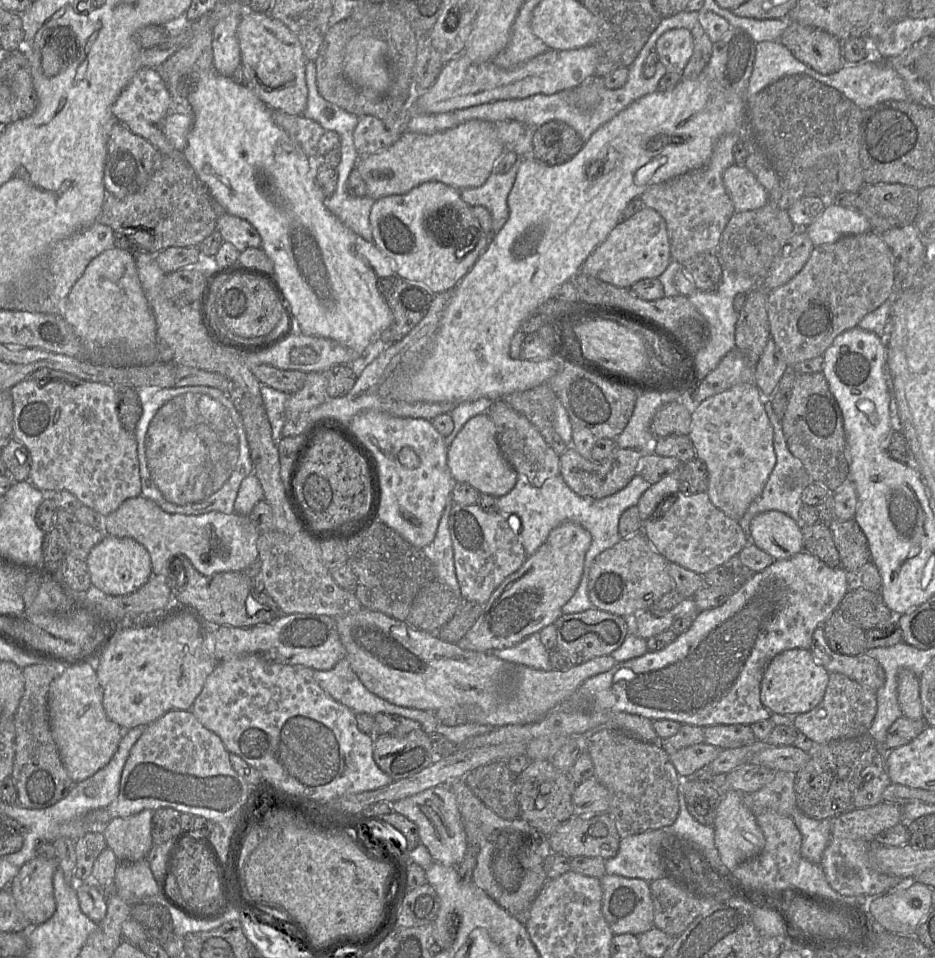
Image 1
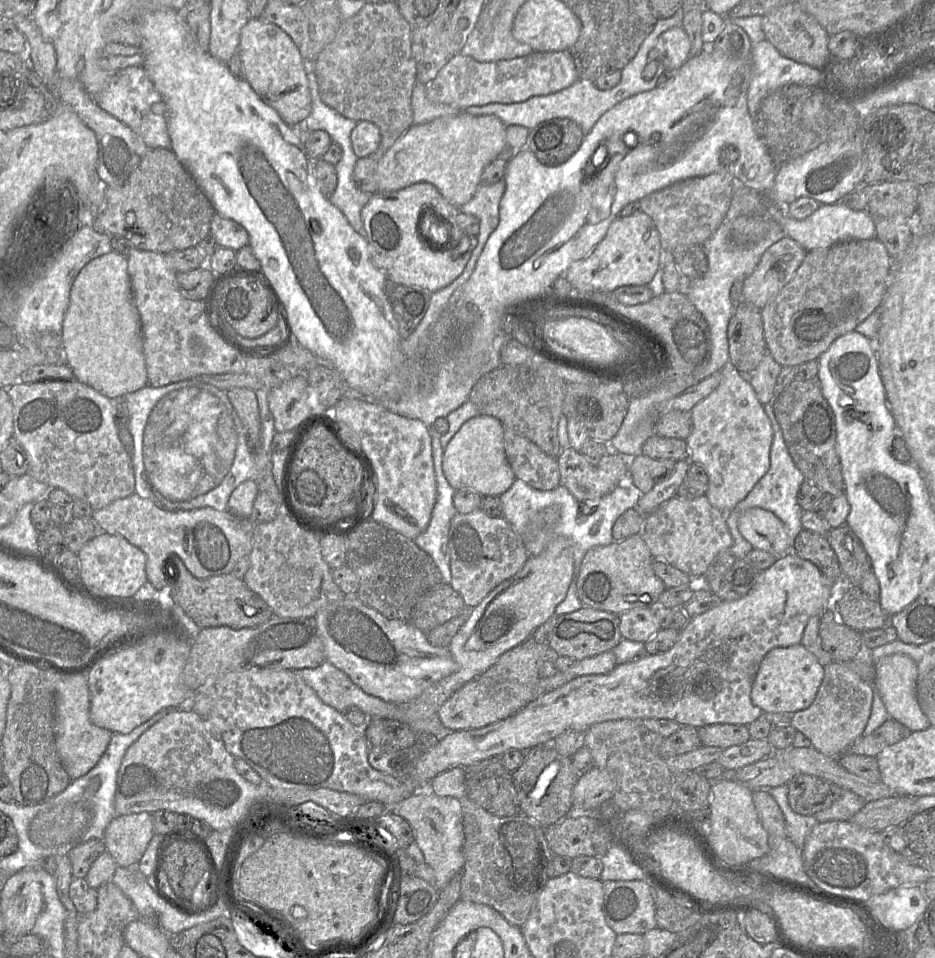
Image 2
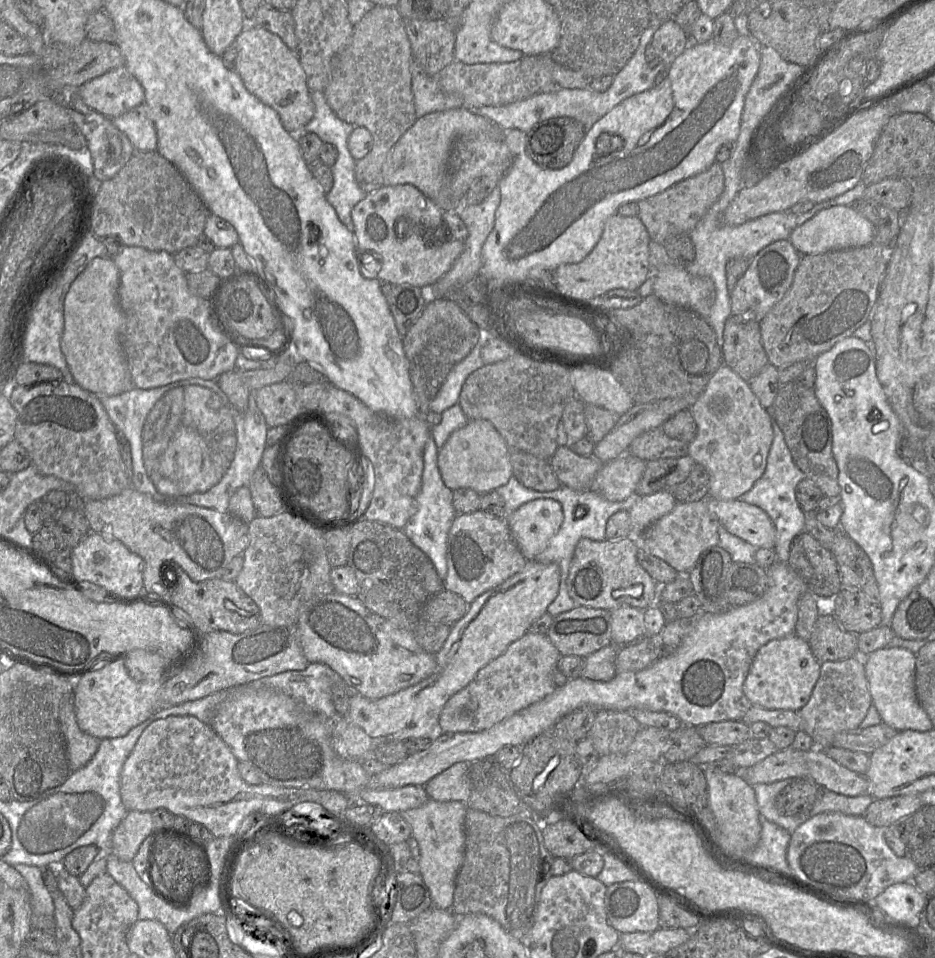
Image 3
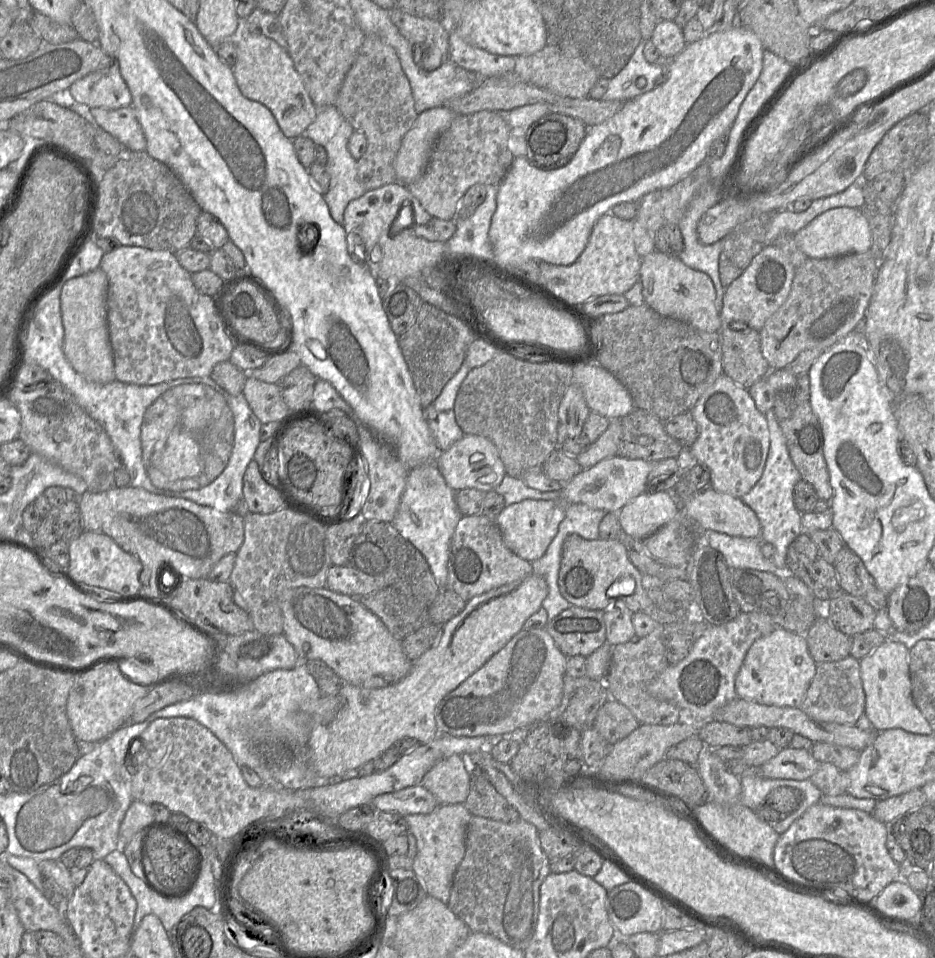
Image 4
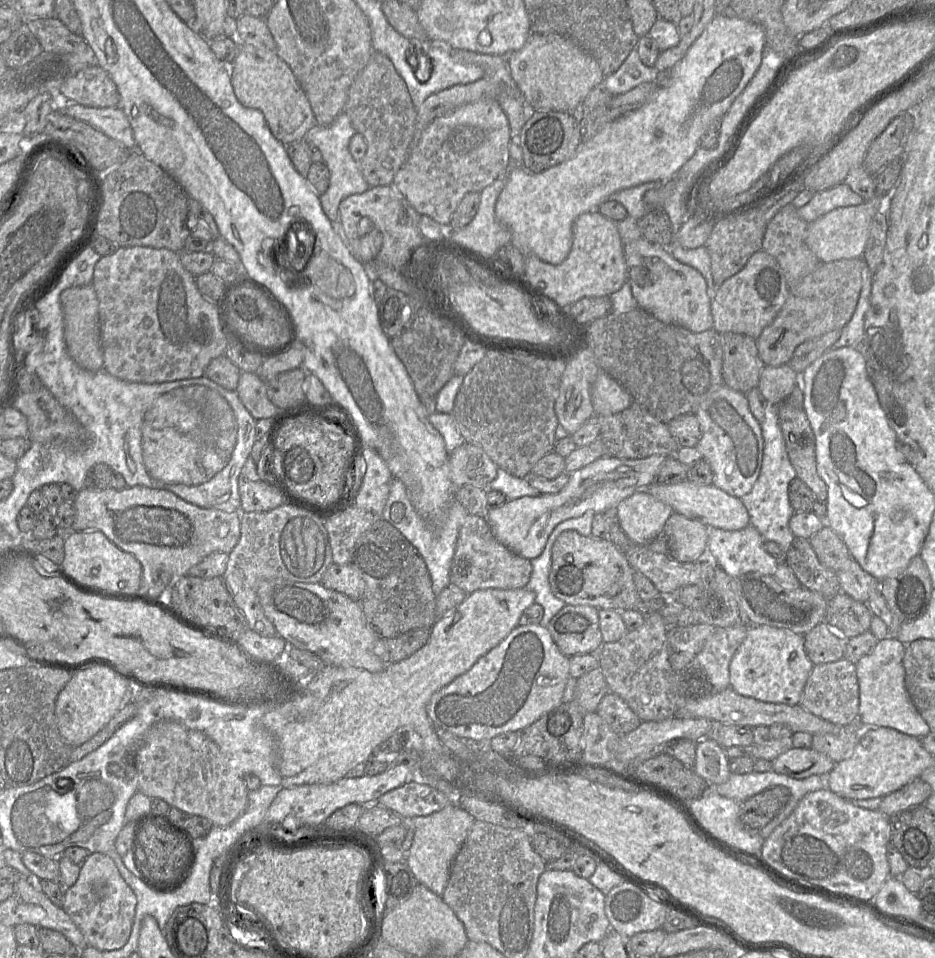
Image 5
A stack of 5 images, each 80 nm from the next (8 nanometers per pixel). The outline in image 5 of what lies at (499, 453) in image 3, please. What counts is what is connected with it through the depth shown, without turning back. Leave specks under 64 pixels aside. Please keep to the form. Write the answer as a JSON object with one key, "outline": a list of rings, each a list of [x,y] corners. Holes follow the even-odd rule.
{"outline":[[[467,442],[449,454],[449,465],[455,488],[473,485],[488,489],[499,469],[483,449]]]}

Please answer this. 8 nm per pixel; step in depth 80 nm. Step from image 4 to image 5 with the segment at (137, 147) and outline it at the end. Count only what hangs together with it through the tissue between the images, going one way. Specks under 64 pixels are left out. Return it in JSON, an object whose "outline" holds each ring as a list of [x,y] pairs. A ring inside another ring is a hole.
{"outline":[[[71,102],[61,113],[86,122],[128,150],[137,150],[134,132],[125,113],[119,106],[90,107]]]}

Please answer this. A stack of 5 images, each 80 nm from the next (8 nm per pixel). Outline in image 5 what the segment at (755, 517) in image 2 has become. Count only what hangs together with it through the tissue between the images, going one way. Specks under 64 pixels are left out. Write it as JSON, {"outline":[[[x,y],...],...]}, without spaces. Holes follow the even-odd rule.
{"outline":[[[689,480],[667,485],[653,482],[644,491],[669,505],[674,513],[680,514],[687,519],[700,522],[706,527],[735,531],[744,529],[750,525],[749,514],[742,501],[715,487],[713,484],[700,486]]]}

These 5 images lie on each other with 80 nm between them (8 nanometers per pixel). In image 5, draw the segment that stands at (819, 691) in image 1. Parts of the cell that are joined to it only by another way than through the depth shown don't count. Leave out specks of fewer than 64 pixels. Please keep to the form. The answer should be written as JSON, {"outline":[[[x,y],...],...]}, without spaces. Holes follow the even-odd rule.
{"outline":[[[766,625],[750,626],[729,664],[729,687],[762,702],[794,706],[800,704],[814,666],[805,651],[804,636]]]}

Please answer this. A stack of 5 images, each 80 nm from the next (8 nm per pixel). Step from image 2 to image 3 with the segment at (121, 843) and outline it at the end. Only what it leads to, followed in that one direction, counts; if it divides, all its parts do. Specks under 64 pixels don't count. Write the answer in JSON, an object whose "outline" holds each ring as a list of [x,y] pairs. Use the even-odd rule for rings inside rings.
{"outline":[[[128,811],[112,834],[112,853],[132,862],[143,841],[154,834],[151,812]]]}

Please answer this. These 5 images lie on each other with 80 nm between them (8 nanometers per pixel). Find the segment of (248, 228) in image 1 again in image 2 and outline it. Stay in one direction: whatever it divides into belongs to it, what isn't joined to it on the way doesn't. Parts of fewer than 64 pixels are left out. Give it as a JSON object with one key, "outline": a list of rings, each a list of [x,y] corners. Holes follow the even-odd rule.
{"outline":[[[215,213],[211,220],[210,234],[214,237],[217,247],[227,247],[238,251],[249,246],[249,234],[238,222]]]}

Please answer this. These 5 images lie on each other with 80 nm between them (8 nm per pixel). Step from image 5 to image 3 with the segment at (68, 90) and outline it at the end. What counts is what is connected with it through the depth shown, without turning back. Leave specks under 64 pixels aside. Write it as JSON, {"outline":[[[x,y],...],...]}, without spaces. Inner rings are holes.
{"outline":[[[125,66],[86,82],[79,87],[79,95],[89,108],[109,118],[118,117],[145,100],[142,85]]]}

